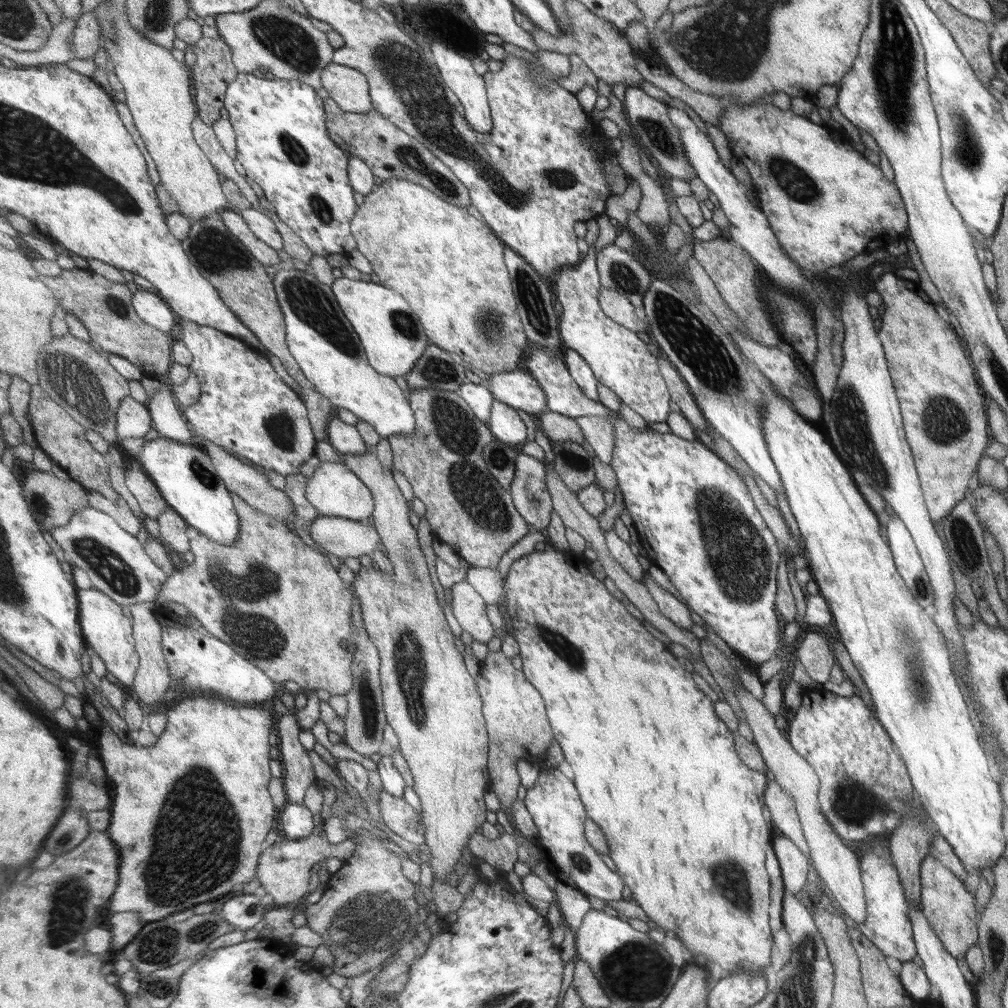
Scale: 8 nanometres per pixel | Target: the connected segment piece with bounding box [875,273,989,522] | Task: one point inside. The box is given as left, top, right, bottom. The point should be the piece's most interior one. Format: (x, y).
(942, 414)

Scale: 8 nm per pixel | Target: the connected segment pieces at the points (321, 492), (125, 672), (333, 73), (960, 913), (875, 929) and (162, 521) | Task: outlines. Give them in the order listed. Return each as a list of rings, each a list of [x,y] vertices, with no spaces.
[[[325,462],[316,468],[310,478],[307,498],[323,516],[346,518],[365,522],[366,518],[374,515],[376,504],[372,490],[346,465],[339,462]]]
[[[97,588],[79,590],[80,623],[86,645],[91,646],[105,662],[110,672],[125,686],[133,686],[140,667],[140,656],[134,638],[134,622],[129,620],[123,608]]]
[[[331,63],[323,71],[324,88],[345,112],[368,114],[374,109],[370,81],[361,71]]]
[[[926,855],[919,867],[920,905],[927,922],[932,926],[942,941],[943,948],[952,957],[965,956],[969,946],[978,938],[977,912],[973,908],[973,896],[965,892],[963,884],[953,876],[942,861]]]
[[[868,851],[859,858],[860,879],[864,887],[866,915],[859,926],[861,934],[869,938],[885,956],[899,962],[911,961],[917,955],[913,939],[913,926],[907,912],[907,900],[897,870],[891,859],[883,859],[879,854]]]
[[[171,506],[159,517],[160,539],[170,548],[181,554],[189,552],[193,531],[188,522]]]

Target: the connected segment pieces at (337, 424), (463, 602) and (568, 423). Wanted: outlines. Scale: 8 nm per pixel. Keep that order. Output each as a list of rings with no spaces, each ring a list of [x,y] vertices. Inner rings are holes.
[[[333,416],[329,424],[329,442],[343,455],[357,453],[362,455],[369,451],[365,439],[356,425],[345,424],[337,416]]]
[[[468,581],[459,582],[452,591],[452,612],[462,631],[479,643],[491,642],[495,637],[496,628],[487,618],[487,602]]]
[[[548,411],[540,416],[540,426],[543,434],[552,441],[570,440],[579,445],[587,441],[584,430],[577,424],[576,419]]]

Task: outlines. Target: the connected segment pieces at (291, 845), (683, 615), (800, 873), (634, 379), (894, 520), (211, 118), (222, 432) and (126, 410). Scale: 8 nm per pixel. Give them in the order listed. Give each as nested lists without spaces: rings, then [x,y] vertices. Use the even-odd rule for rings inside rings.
[[[311,835],[299,841],[279,839],[270,847],[267,846],[260,860],[257,877],[261,882],[261,892],[267,892],[279,907],[292,906],[297,900],[301,900],[303,896],[311,892],[313,884],[309,878],[311,878],[311,868],[315,864],[320,864],[319,862],[327,858],[338,858],[344,862],[355,856],[355,848],[357,844],[351,838],[337,845],[319,835]]]
[[[646,572],[646,575],[647,583],[645,584],[648,586],[653,599],[658,603],[661,613],[671,619],[677,626],[691,631],[691,628],[695,626],[695,622],[691,618],[691,610],[683,602],[679,602],[671,592],[661,588],[659,584],[655,584],[648,572]]]
[[[777,834],[771,841],[771,849],[778,860],[785,893],[792,895],[806,883],[807,860],[794,844],[785,836]]]
[[[588,247],[579,265],[567,267],[557,274],[555,294],[563,306],[560,331],[566,349],[576,350],[590,364],[599,382],[648,422],[667,423],[672,396],[660,368],[660,358],[653,356],[639,334],[606,315],[600,303],[602,280],[598,272],[598,255]]]
[[[889,515],[885,519],[885,532],[890,551],[893,553],[895,569],[901,574],[906,588],[922,608],[932,609],[935,597],[933,597],[930,578],[927,577],[925,566],[918,555],[910,532],[897,515]]]
[[[203,37],[197,44],[193,45],[198,56],[195,66],[192,66],[192,80],[194,85],[194,98],[198,105],[198,117],[208,126],[213,126],[221,119],[221,110],[225,108],[225,100],[229,85],[240,73],[235,66],[231,47],[219,37]]]
[[[182,319],[182,340],[193,353],[194,363],[190,369],[198,378],[200,397],[198,401],[183,409],[196,438],[210,440],[235,456],[244,456],[265,470],[274,470],[283,476],[302,472],[302,466],[316,456],[317,437],[310,421],[306,401],[289,388],[275,372],[267,356],[253,349],[245,341],[229,336],[217,328],[203,326]]]
[[[131,395],[123,399],[118,410],[118,435],[121,438],[142,439],[151,430],[153,422],[147,405],[141,404]]]

